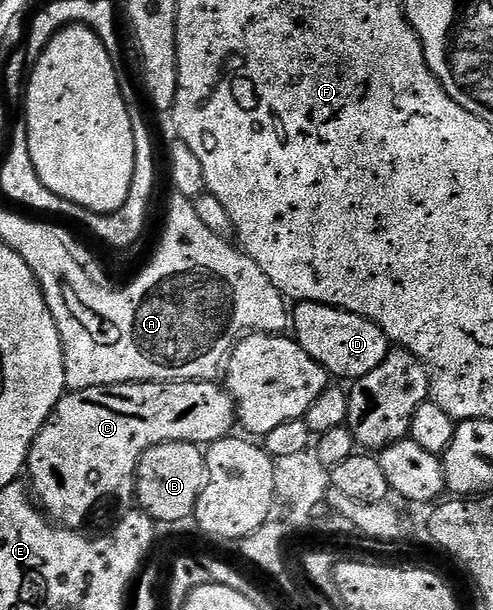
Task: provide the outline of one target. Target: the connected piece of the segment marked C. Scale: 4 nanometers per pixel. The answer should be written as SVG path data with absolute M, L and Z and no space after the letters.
M149 382L103 384L77 392L65 391L28 451L26 477L32 483L35 503L53 525L83 529L80 516L100 496L128 492L128 488L136 491L136 463L146 450L170 440L207 446L229 435L238 420L236 404L218 385L216 382Z

